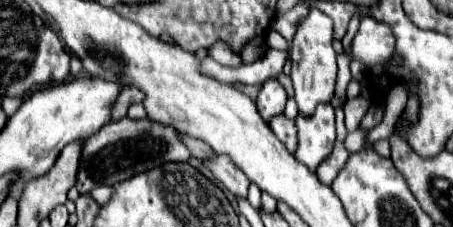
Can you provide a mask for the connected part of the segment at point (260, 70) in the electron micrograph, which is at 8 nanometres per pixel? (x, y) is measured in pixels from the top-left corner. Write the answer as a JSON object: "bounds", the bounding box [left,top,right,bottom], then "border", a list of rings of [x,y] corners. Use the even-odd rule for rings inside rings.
{"bounds":[202,49,288,85],"border":[[[268,49],[264,57],[250,65],[240,65],[240,67],[226,67],[216,63],[210,57],[202,59],[202,71],[206,75],[214,75],[214,79],[222,83],[244,83],[244,85],[262,85],[266,79],[274,79],[282,73],[282,67],[288,59],[288,49],[276,51]]]}

